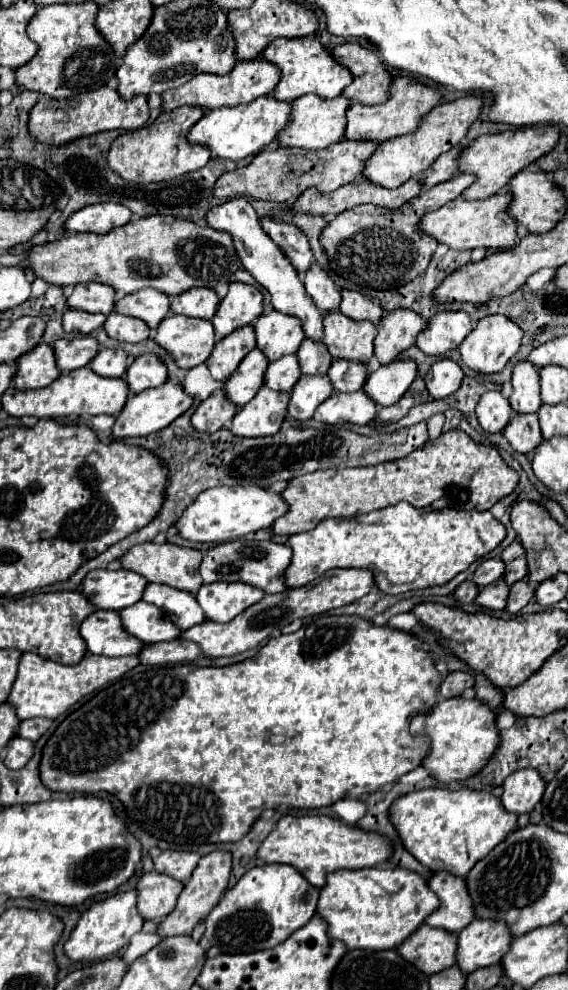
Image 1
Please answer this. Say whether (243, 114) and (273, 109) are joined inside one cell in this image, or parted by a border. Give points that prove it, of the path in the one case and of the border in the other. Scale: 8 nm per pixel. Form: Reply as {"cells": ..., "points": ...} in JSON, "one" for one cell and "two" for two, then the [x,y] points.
{"cells":"one","points":[[260,101]]}

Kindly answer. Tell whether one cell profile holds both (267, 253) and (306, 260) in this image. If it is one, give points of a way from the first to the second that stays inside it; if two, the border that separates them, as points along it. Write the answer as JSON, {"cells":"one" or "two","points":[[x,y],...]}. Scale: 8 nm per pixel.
{"cells":"two","points":[[260,220],[266,235],[271,238],[276,247],[279,247],[280,251],[289,259],[292,267],[301,274]]}

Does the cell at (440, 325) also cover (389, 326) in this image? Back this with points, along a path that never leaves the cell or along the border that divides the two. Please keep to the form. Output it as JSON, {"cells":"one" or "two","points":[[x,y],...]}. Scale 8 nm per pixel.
{"cells":"two","points":[[416,344],[417,336],[421,332],[423,332],[423,330],[427,329],[428,321]]}

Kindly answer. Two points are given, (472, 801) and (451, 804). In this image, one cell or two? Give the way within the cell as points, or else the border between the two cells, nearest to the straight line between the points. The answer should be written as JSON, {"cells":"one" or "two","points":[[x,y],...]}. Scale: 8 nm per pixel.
{"cells":"one","points":[[452,805]]}

